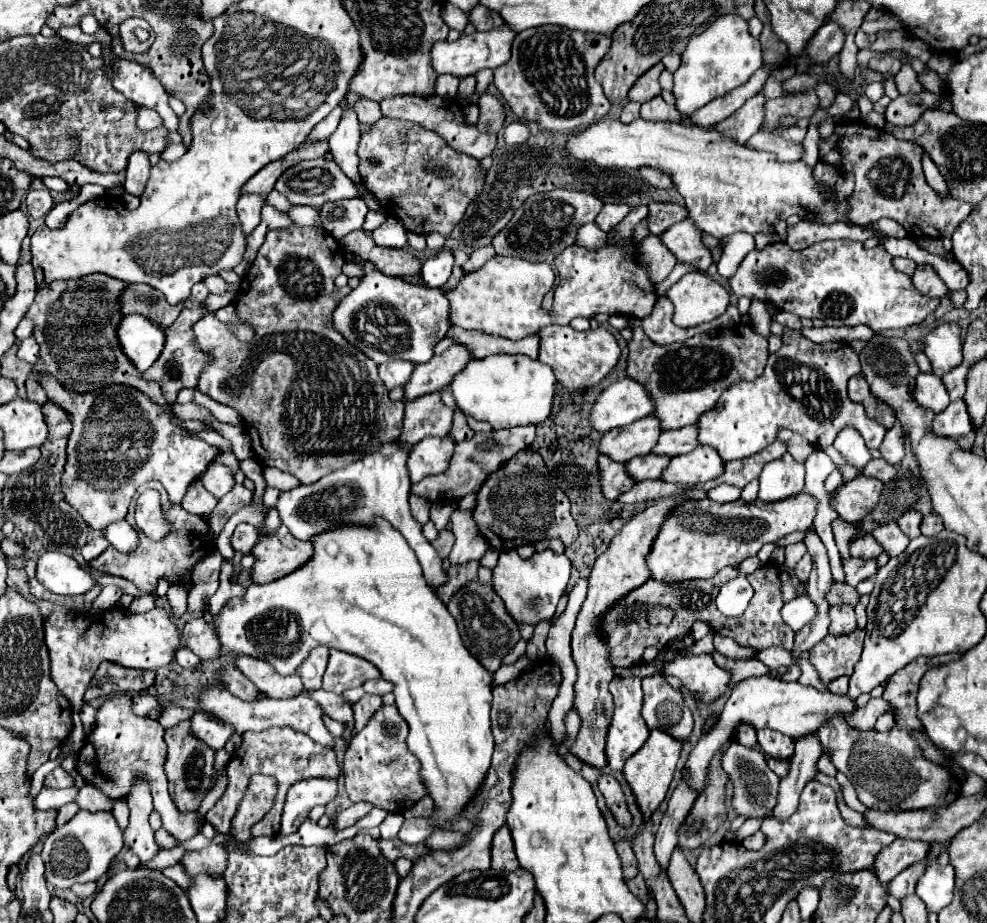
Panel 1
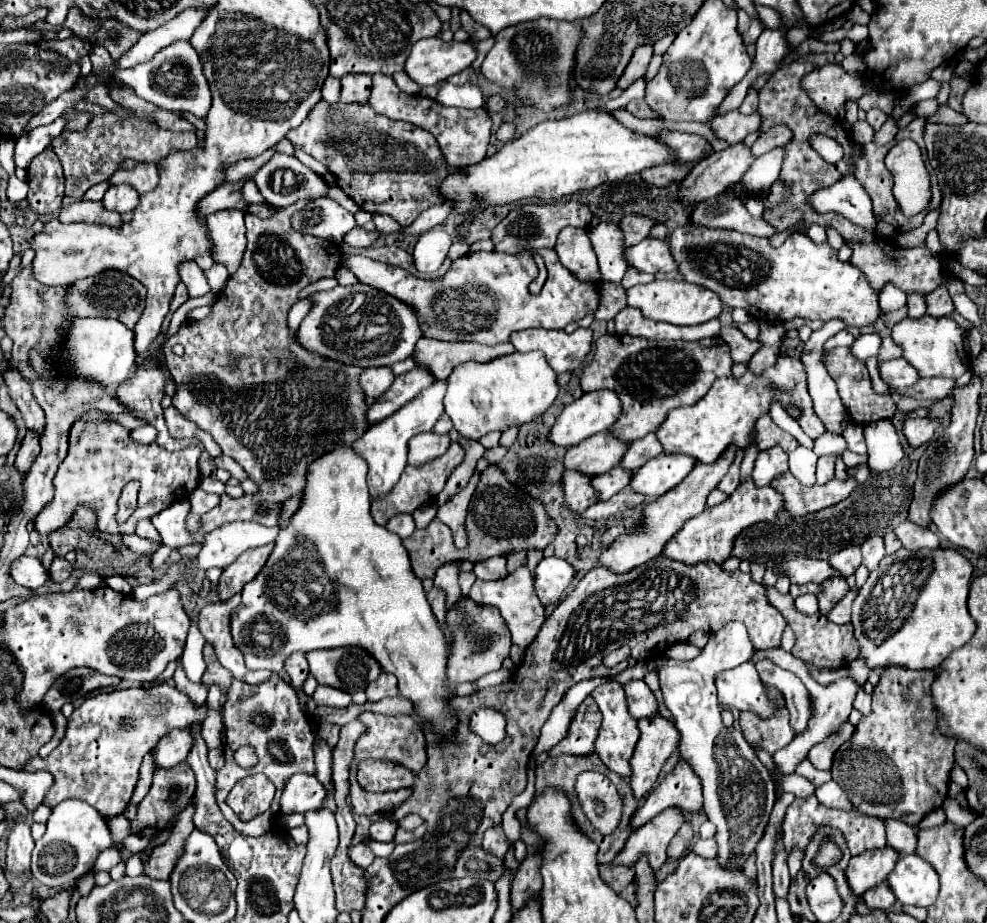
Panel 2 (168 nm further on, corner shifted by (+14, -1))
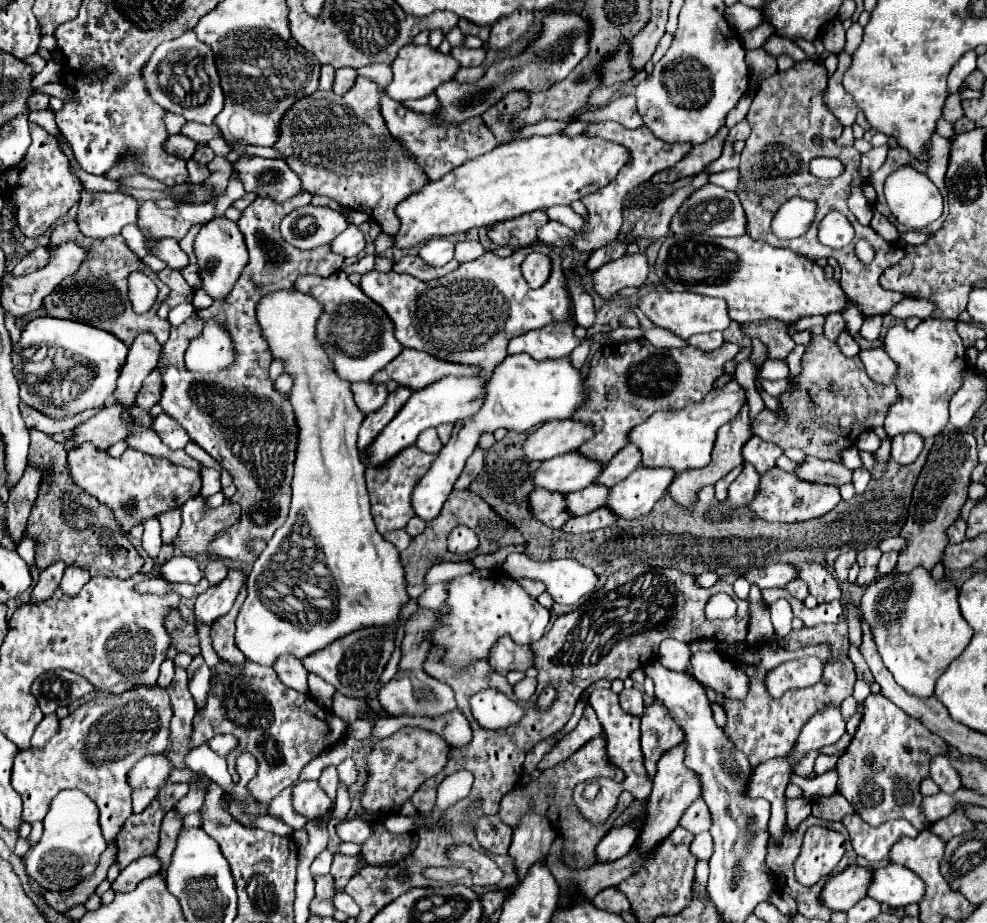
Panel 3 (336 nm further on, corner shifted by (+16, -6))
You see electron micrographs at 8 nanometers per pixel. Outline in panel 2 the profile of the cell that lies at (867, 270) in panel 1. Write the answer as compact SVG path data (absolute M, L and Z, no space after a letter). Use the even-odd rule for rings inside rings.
M686 224L682 228L676 228L670 238L670 254L674 262L678 264L678 272L686 282L704 286L712 292L716 292L722 302L730 308L742 308L746 310L754 320L792 320L792 318L808 318L808 320L832 320L840 318L846 322L846 326L868 326L878 320L880 306L878 306L878 294L870 288L864 274L850 266L850 262L840 262L836 258L836 250L824 244L812 242L804 234L792 234L786 238L786 242L778 248L770 244L768 238L758 238L750 234L740 234L734 230L710 230L704 226Z

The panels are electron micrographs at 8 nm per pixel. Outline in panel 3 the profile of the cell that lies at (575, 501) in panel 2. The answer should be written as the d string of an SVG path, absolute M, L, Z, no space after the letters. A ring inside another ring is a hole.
M548 489L532 491L530 503L536 519L540 519L544 525L552 529L562 529L564 523L572 517L568 515L568 509L566 509L566 495L558 491L548 491Z

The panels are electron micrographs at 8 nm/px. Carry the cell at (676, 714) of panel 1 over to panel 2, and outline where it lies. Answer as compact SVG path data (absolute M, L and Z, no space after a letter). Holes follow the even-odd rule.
M632 680L632 682L624 684L624 692L626 692L626 700L628 700L628 710L636 720L648 718L658 712L656 698L644 680Z

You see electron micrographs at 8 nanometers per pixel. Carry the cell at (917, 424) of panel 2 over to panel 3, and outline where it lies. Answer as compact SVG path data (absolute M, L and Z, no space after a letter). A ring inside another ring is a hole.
M916 433L896 435L892 439L892 457L900 465L910 465L912 461L916 461L922 447L924 447L924 439L920 435L916 435Z

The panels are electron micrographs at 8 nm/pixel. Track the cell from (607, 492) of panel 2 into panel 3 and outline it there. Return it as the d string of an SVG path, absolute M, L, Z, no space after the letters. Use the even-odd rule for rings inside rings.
M592 483L592 487L584 487L580 491L568 493L566 495L566 503L568 503L568 511L578 517L578 515L586 515L598 507L604 507L608 501L608 487Z

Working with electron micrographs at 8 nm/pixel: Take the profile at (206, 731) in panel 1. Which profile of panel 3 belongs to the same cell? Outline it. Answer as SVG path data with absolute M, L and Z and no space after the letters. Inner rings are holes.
M164 753L148 755L136 763L136 767L128 773L128 783L132 789L138 787L162 787L172 771L172 763Z

